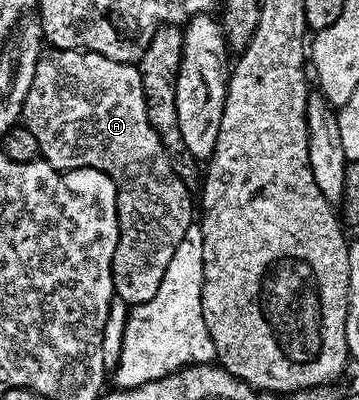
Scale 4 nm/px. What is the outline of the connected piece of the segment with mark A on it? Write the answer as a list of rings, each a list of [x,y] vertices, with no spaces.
[[[55,49],[50,53],[52,55],[44,54],[40,58],[39,64],[35,67],[33,85],[29,85],[29,93],[23,102],[22,126],[27,127],[29,133],[33,133],[33,137],[37,137],[39,154],[49,166],[55,167],[58,171],[76,171],[82,167],[92,167],[98,171],[103,171],[115,182],[115,188],[119,191],[119,200],[117,201],[119,244],[113,253],[113,285],[115,286],[116,296],[122,299],[124,303],[128,305],[144,303],[154,297],[157,289],[161,289],[165,273],[175,259],[175,247],[181,245],[181,241],[185,237],[185,229],[189,229],[193,225],[193,219],[191,219],[191,195],[187,192],[190,191],[188,184],[183,183],[181,177],[177,177],[177,173],[173,173],[169,157],[166,151],[163,150],[161,137],[155,132],[153,125],[149,125],[147,92],[143,90],[143,75],[135,63],[113,61],[101,53],[93,53],[92,51],[61,51]]]

